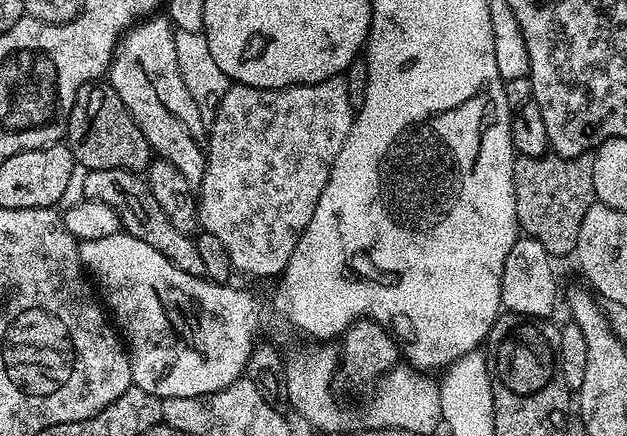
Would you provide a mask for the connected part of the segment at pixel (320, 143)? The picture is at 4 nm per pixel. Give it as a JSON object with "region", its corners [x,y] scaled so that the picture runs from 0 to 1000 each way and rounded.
{"region":[[[545,181],[512,195],[463,195],[458,204],[410,204],[400,195],[373,190],[368,193],[365,209],[356,218],[354,239],[340,271],[340,275],[343,273],[341,289],[335,296],[335,333],[327,335],[329,390],[322,404],[321,424],[313,433],[316,514],[327,532],[344,539],[344,548],[351,548],[351,557],[357,557],[375,619],[381,628],[394,626],[399,635],[442,638],[455,617],[475,555],[475,541],[491,521],[491,511],[504,484],[504,466],[515,438],[520,436],[520,422],[530,392],[530,374],[536,374],[536,356],[542,356],[542,337],[549,337],[549,319],[555,319],[555,300],[565,280],[566,257],[566,250],[558,241],[558,229],[552,225],[552,190]]]}

